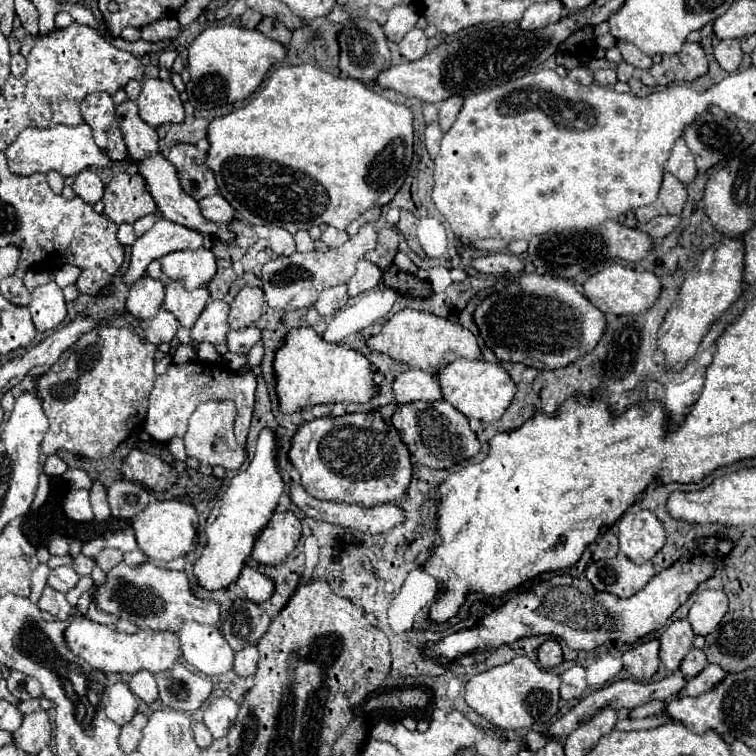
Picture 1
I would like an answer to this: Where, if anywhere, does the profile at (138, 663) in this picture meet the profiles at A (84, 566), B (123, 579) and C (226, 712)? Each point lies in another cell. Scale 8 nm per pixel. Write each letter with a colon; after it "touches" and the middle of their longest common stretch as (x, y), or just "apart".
A: apart
B: touches (159, 630)
C: apart

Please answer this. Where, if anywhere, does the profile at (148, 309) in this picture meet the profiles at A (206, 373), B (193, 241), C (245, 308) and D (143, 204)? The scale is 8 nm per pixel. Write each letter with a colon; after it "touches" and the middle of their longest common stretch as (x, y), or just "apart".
A: apart
B: touches (139, 278)
C: apart
D: apart

